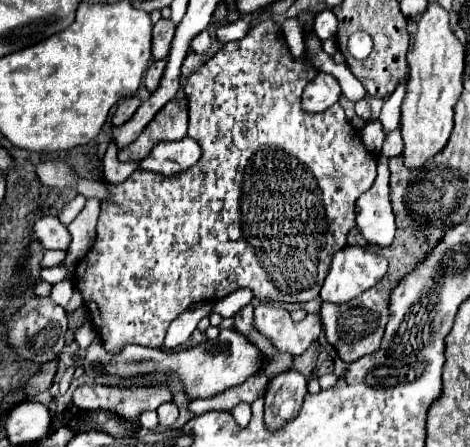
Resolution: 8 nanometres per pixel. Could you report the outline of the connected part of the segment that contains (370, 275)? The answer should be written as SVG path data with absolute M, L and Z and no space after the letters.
M346 245L342 251L338 251L332 259L330 273L324 280L319 296L322 301L334 304L348 303L350 299L358 297L362 291L368 291L378 283L388 271L388 261L382 259L382 255L360 247L360 245Z

